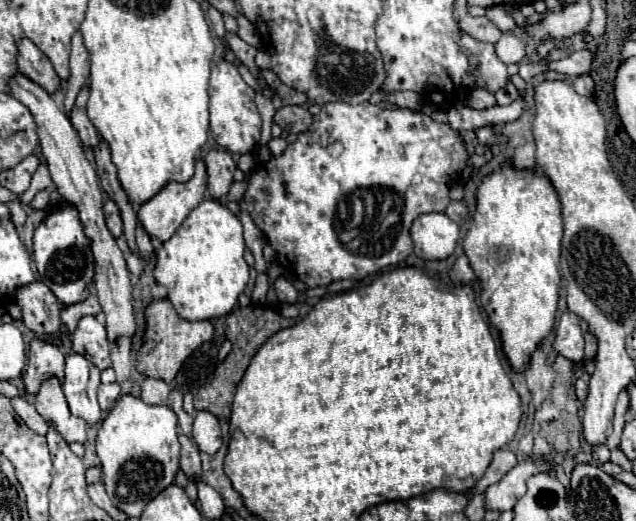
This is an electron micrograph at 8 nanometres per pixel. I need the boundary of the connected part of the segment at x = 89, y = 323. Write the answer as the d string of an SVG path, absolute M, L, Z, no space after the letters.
M82 318L70 340L72 352L82 354L100 372L110 366L110 342L106 338L106 328L96 318Z

